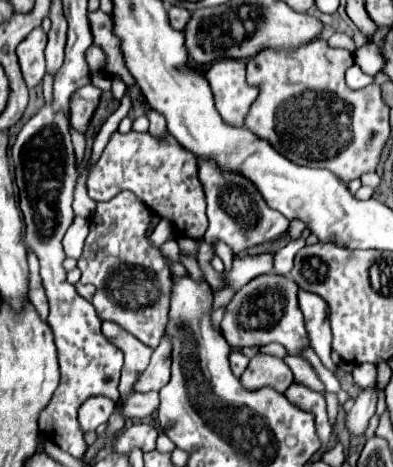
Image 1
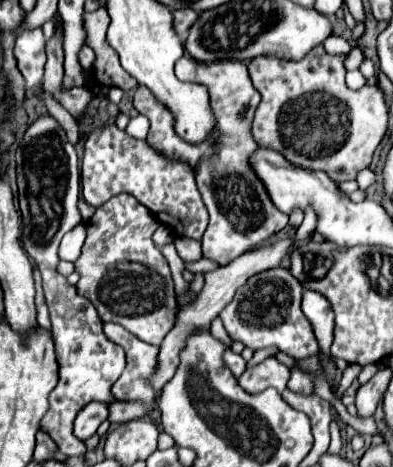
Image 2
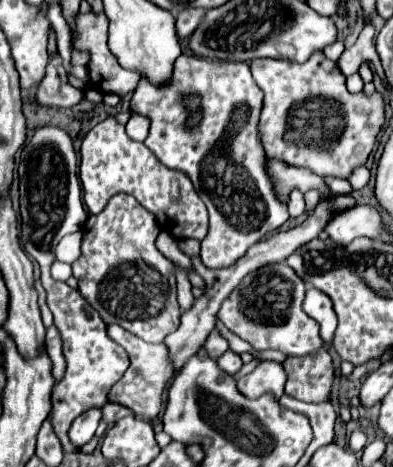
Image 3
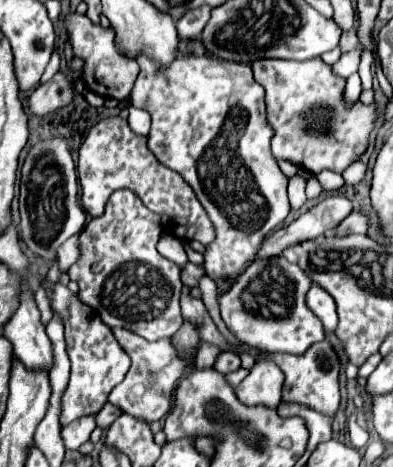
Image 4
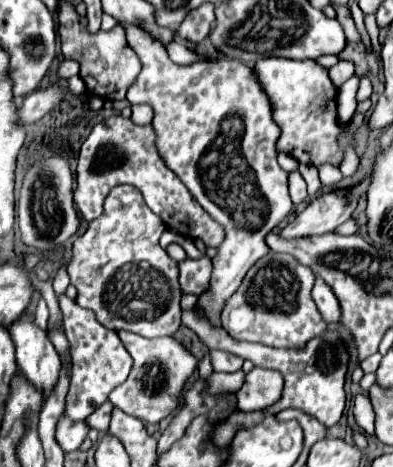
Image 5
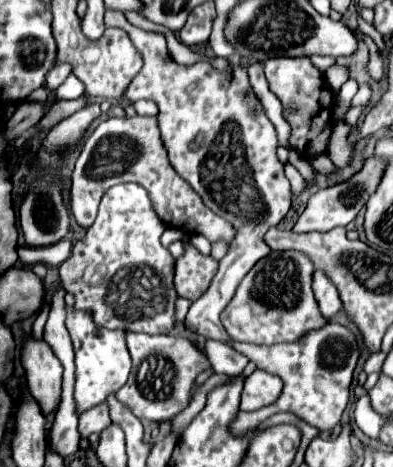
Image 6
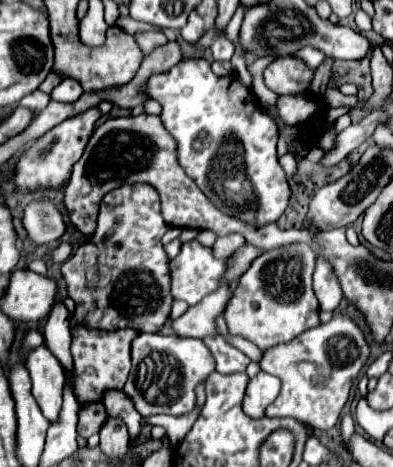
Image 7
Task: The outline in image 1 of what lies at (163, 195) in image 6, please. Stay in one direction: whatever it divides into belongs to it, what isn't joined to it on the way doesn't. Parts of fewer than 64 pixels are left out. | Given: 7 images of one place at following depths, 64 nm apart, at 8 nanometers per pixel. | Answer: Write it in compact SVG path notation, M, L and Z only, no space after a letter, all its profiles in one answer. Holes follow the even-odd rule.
M114 132L104 154L90 168L86 184L88 196L96 202L110 200L122 190L134 192L154 214L168 218L182 236L200 238L208 228L204 190L198 180L198 160L170 134L156 138L148 132Z

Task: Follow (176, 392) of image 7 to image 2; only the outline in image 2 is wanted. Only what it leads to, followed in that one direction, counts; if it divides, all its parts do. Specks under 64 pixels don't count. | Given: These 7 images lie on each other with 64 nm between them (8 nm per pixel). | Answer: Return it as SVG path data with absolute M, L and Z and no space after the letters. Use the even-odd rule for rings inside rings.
M106 322L103 331L108 340L122 346L126 352L126 368L112 388L114 396L118 400L152 400L156 392L146 384L146 380L154 372L158 348L138 340L114 322Z

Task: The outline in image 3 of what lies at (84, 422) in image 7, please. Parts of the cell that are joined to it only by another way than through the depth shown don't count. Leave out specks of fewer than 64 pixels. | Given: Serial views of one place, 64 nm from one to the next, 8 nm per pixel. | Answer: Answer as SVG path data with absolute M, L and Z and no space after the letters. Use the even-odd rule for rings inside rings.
M108 402L106 406L102 406L102 420L108 424L108 426L114 426L118 420L122 420L124 416L130 416L132 410L126 408L126 406L120 406L116 402Z

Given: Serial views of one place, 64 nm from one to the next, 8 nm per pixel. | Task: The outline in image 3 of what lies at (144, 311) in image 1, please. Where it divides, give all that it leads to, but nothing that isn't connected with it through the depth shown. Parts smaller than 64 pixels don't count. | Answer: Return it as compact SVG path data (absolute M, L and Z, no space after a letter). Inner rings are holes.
M116 194L100 214L88 216L82 232L82 256L72 264L80 294L92 304L92 308L98 310L106 324L116 322L118 326L126 328L146 342L162 342L170 332L176 330L176 324L180 324L180 306L176 302L174 266L156 248L156 238L160 234L156 216L152 216L152 212L148 212L138 200L134 200L134 196Z

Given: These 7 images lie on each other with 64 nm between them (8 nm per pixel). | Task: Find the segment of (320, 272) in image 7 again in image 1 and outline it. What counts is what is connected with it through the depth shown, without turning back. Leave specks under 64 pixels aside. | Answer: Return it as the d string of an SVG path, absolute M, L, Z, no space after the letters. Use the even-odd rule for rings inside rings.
M304 290L298 292L298 306L304 314L304 326L308 332L310 348L318 354L318 358L330 372L336 372L338 366L330 358L332 332L328 328L328 306L324 304L324 300L320 300L320 296Z

